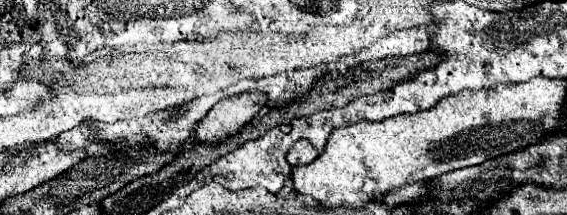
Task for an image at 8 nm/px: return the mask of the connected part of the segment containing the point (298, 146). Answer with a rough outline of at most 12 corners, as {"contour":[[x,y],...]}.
{"contour":[[298,140],[286,160],[292,166],[312,162],[318,152],[308,140]]}

